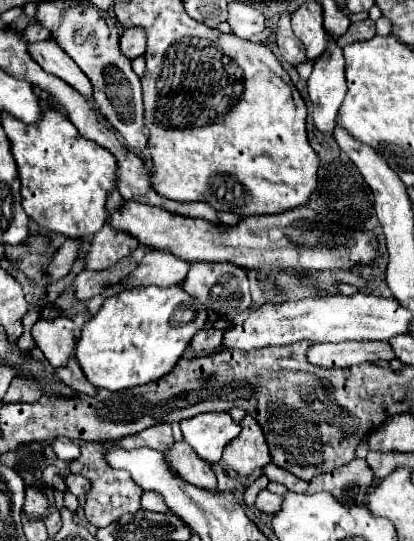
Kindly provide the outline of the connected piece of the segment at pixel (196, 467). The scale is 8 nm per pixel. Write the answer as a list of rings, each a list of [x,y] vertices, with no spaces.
[[[176,441],[166,449],[166,461],[170,463],[170,467],[184,475],[186,481],[190,481],[196,487],[204,487],[204,489],[216,489],[216,475],[210,469],[210,465],[206,461],[202,461],[196,451],[192,451],[192,447],[188,447],[188,443],[184,441]]]

